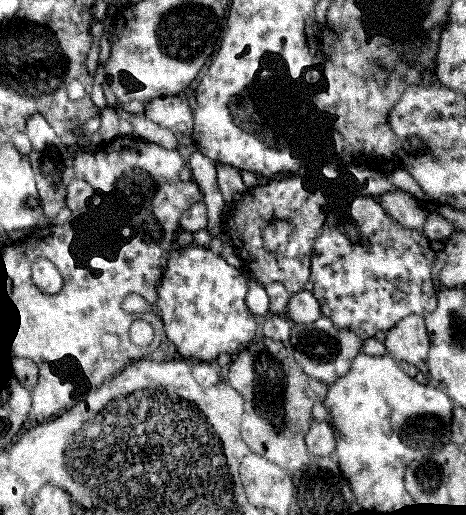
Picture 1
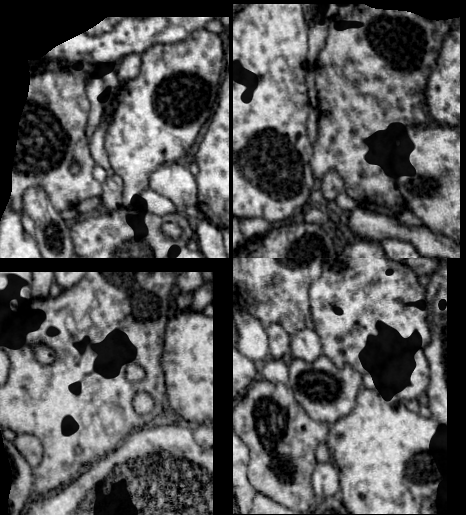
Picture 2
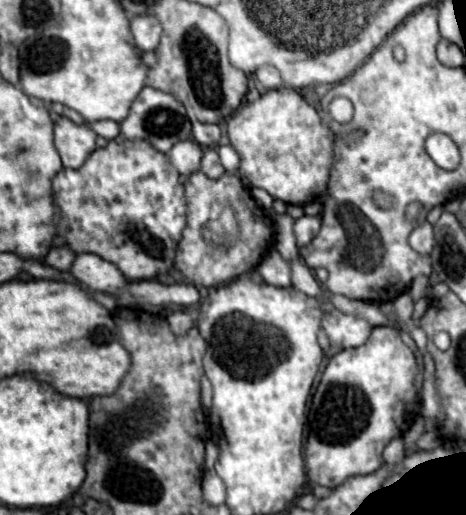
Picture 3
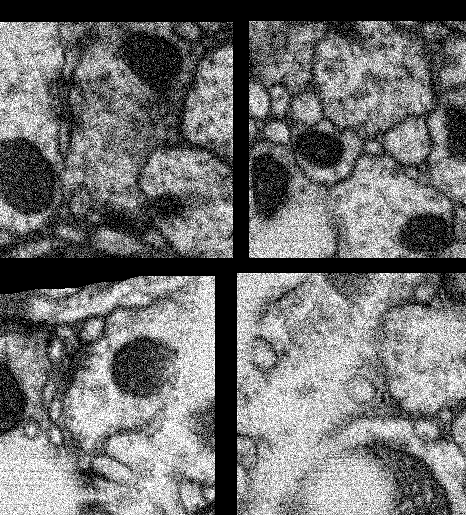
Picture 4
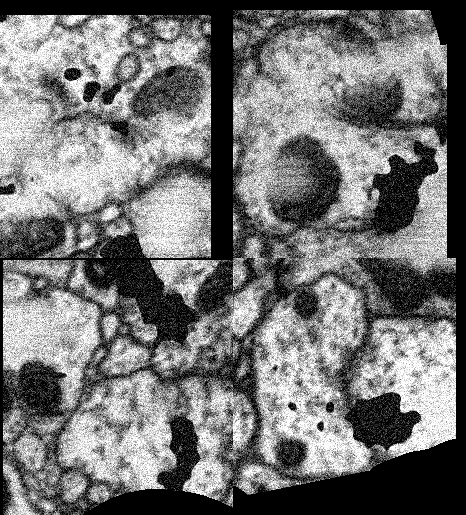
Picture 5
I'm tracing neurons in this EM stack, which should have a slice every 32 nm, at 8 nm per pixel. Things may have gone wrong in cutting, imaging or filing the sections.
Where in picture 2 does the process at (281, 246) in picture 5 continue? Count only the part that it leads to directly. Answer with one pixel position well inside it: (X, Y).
(332, 184)

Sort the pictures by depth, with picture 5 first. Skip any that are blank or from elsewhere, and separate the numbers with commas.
5, 3, 1, 4, 2

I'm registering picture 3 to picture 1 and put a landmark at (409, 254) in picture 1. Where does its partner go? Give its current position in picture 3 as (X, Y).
(87, 228)

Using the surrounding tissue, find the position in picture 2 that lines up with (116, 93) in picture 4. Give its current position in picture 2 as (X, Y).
(361, 76)

